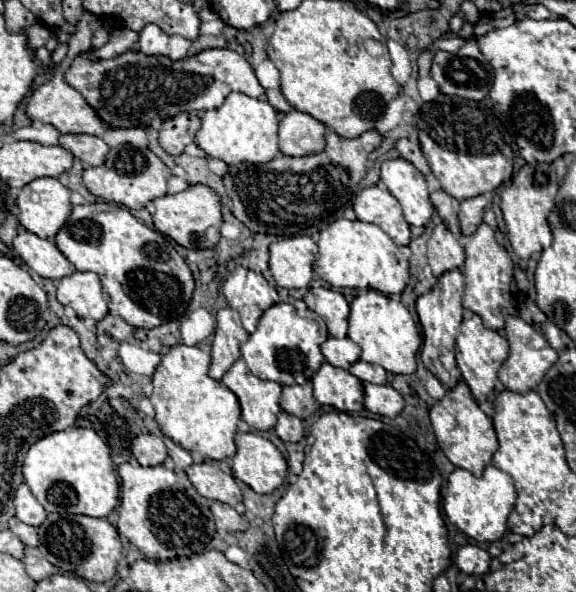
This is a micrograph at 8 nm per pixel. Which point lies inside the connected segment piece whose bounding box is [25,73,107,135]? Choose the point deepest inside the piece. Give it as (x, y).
(54, 102)

